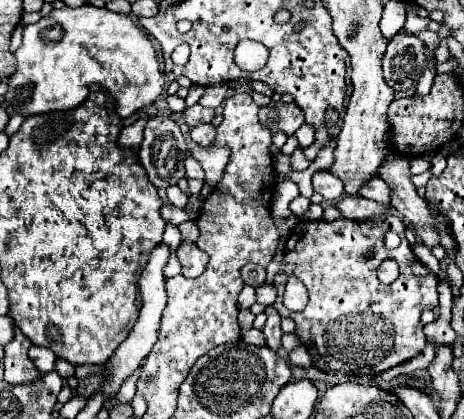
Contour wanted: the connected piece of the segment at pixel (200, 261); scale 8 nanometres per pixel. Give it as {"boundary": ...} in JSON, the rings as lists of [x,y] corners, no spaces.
{"boundary":[[[181,242],[181,246],[177,248],[177,260],[181,262],[181,266],[183,266],[183,276],[187,276],[187,278],[197,278],[203,270],[205,270],[205,266],[207,266],[207,262],[209,262],[209,256],[205,254],[205,252],[201,252],[197,246],[195,246],[195,242]]]}

